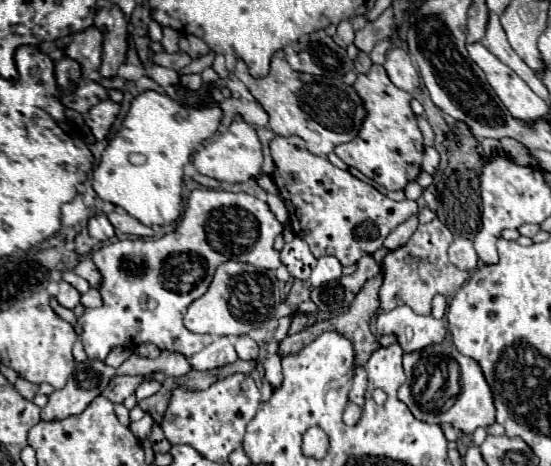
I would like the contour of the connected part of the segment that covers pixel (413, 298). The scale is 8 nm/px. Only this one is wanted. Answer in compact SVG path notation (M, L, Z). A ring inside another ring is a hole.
M438 218L428 224L418 224L410 240L384 258L384 284L380 288L380 308L394 310L396 306L406 304L416 314L430 314L432 298L436 294L450 298L468 280L468 272L456 268L448 260L446 250L453 240L452 232Z

